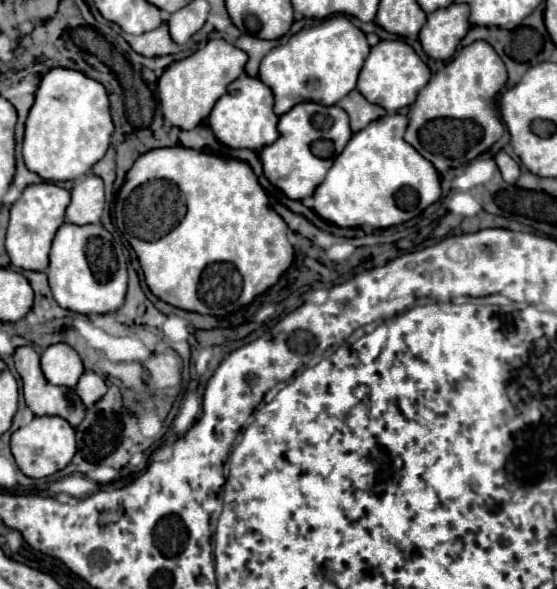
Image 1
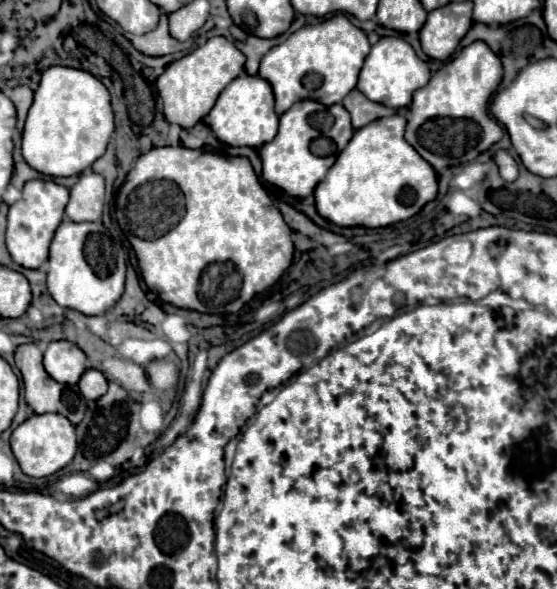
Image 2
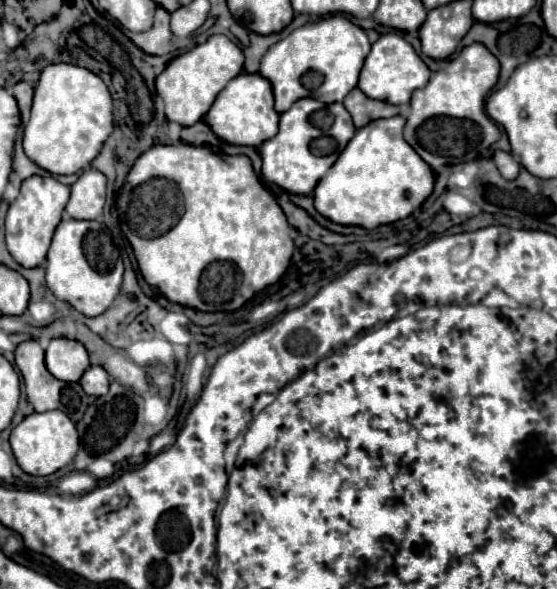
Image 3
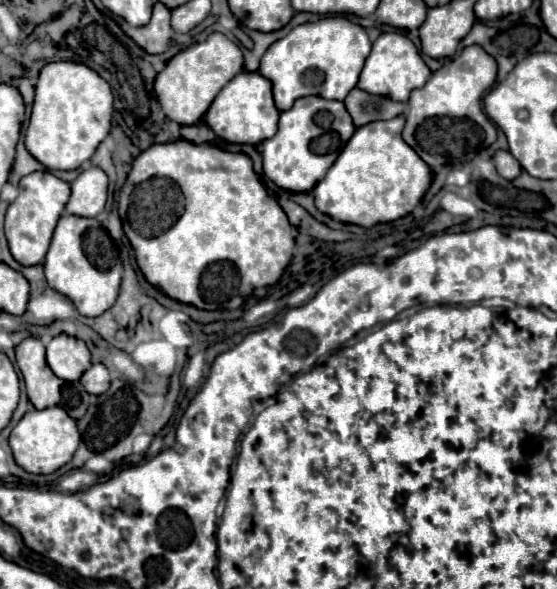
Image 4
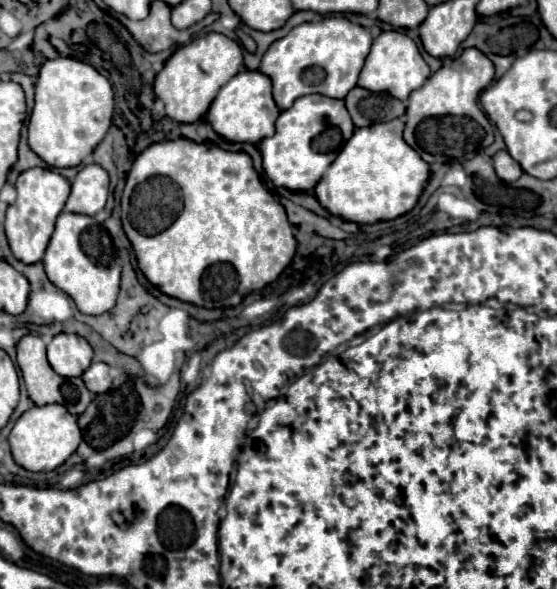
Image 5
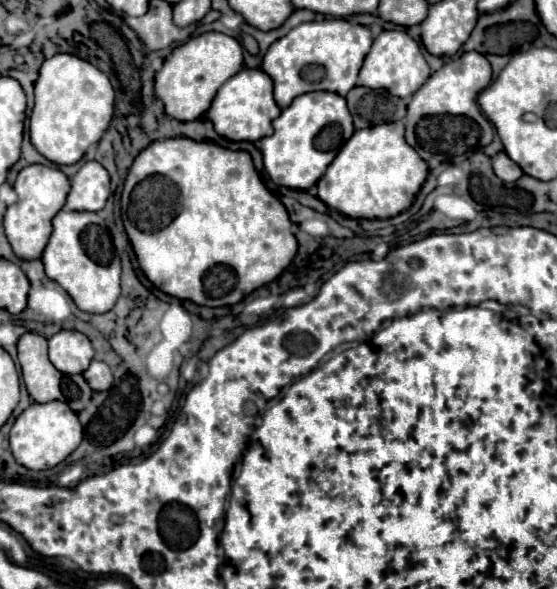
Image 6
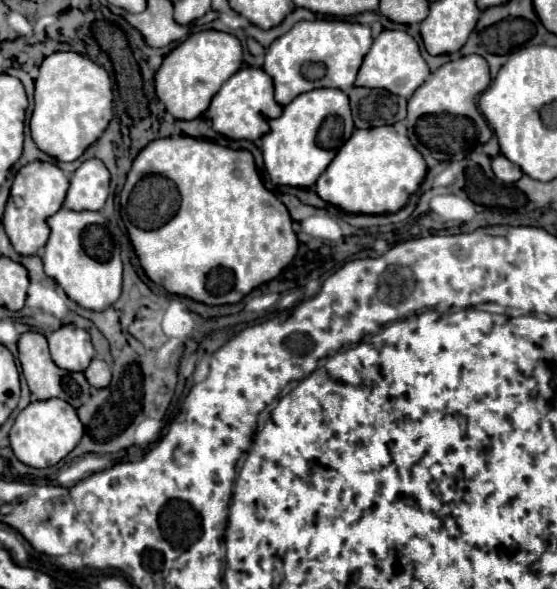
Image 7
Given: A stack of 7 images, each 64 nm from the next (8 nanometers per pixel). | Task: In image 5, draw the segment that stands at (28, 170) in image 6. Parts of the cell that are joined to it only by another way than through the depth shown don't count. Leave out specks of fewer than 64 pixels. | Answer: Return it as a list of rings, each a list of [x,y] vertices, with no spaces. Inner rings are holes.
[[[30,168],[18,176],[16,190],[18,198],[6,210],[6,236],[12,254],[24,264],[34,264],[40,262],[44,256],[48,240],[54,232],[54,220],[68,200],[70,182],[50,168]]]

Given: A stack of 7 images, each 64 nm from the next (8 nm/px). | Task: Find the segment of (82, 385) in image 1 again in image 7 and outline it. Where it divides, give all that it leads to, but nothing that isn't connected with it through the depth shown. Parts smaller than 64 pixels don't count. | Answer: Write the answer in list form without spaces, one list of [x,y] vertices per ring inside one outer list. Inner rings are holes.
[[[94,358],[90,362],[90,366],[84,370],[84,376],[90,382],[90,386],[94,386],[94,388],[106,388],[110,384],[112,372],[110,372],[110,366],[104,360]]]

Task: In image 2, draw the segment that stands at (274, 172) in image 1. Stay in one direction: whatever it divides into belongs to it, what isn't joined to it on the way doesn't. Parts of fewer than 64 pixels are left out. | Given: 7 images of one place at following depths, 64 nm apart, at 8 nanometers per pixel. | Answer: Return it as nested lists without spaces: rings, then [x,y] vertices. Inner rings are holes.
[[[312,100],[296,102],[288,112],[284,112],[280,116],[280,128],[278,128],[276,138],[260,148],[262,178],[266,182],[282,188],[290,196],[296,196],[296,198],[310,196],[336,160],[334,154],[332,156],[314,156],[310,152],[310,142],[320,136],[326,136],[336,142],[336,148],[340,152],[348,144],[352,132],[354,132],[354,128],[350,122],[350,114],[342,104],[334,104],[334,106],[326,108],[320,102],[312,102]]]

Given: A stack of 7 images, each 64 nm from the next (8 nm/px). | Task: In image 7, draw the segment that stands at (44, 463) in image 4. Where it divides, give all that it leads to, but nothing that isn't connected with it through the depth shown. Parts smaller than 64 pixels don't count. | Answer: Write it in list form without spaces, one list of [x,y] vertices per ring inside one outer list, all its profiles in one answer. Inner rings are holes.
[[[50,398],[42,402],[30,402],[16,416],[16,422],[10,430],[10,446],[20,462],[34,468],[46,468],[58,464],[66,454],[70,454],[80,442],[82,434],[84,426],[80,424],[76,410],[60,398]]]

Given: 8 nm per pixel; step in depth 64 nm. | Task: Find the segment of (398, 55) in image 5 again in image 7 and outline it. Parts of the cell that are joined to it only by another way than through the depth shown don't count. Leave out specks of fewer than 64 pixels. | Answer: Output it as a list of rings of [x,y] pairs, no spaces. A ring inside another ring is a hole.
[[[382,30],[380,36],[372,42],[370,52],[366,54],[354,86],[382,88],[382,90],[388,90],[392,94],[410,98],[414,94],[414,90],[428,78],[428,74],[430,74],[430,68],[424,62],[416,40],[408,32],[404,32],[404,30]]]

